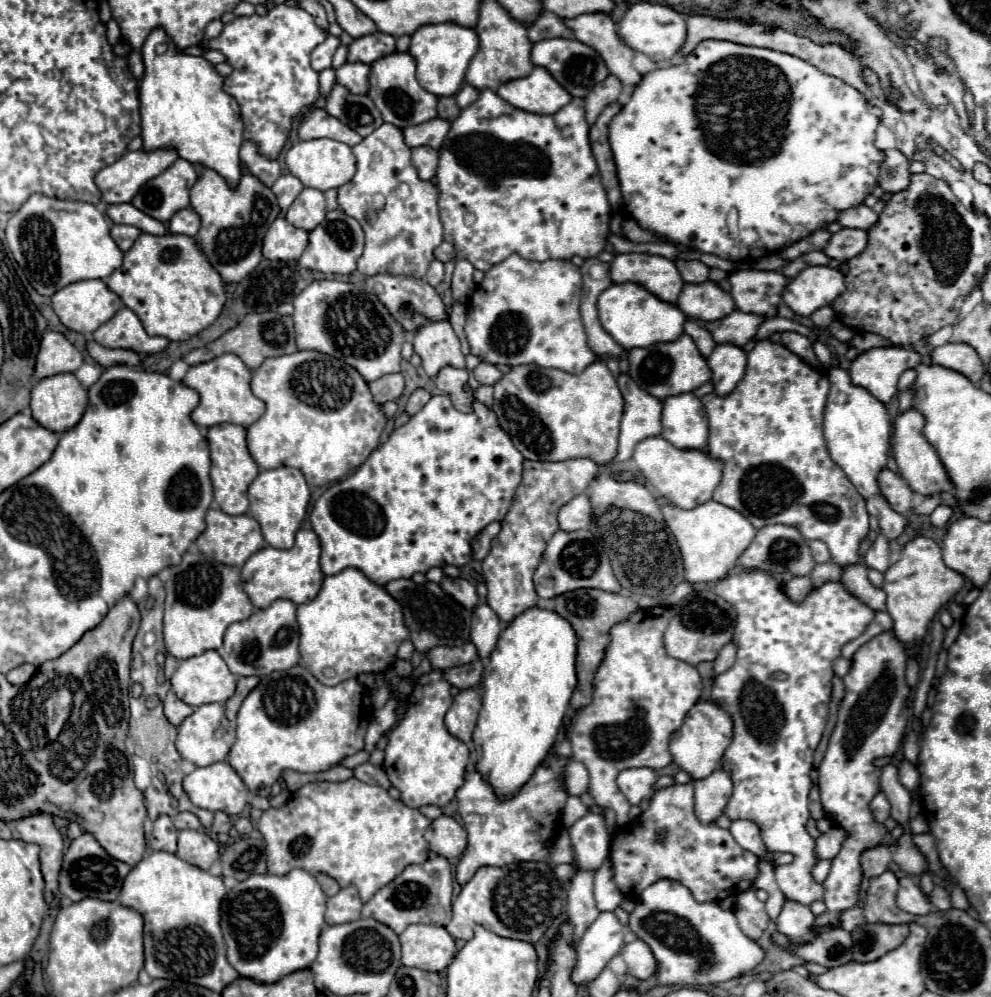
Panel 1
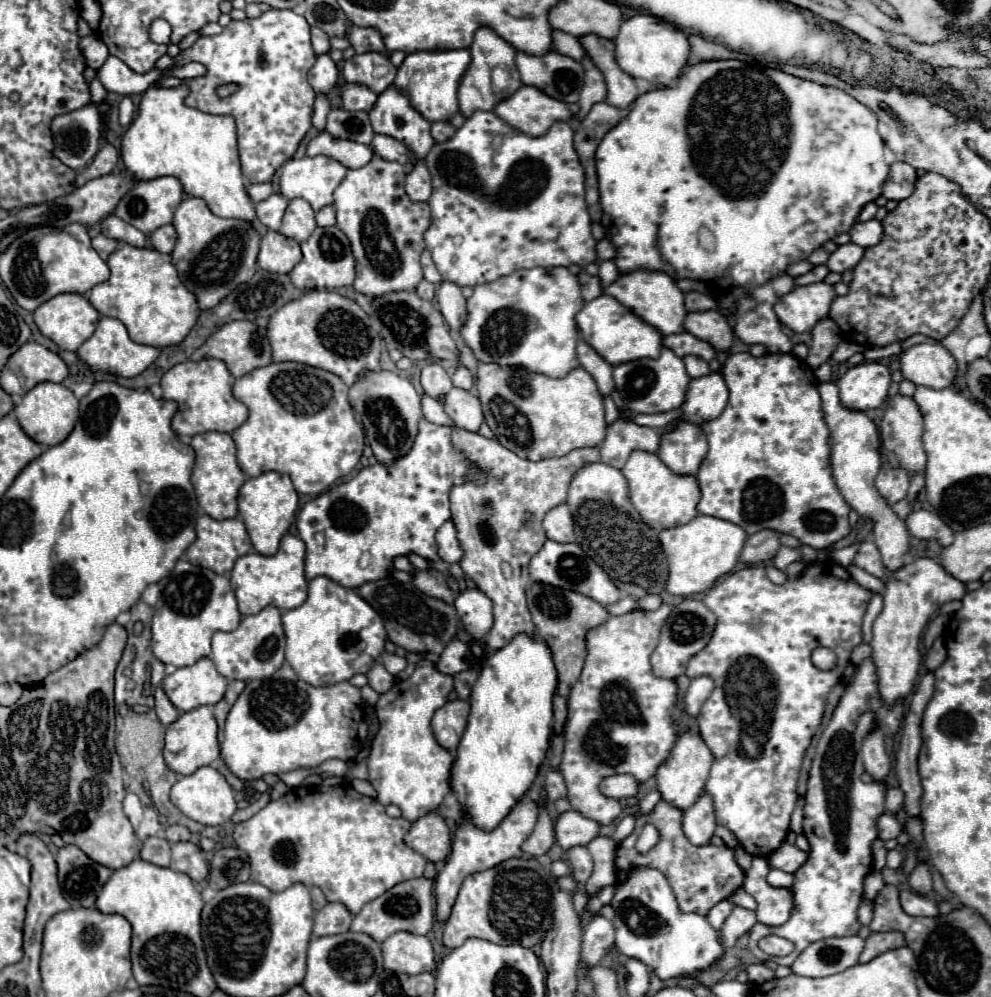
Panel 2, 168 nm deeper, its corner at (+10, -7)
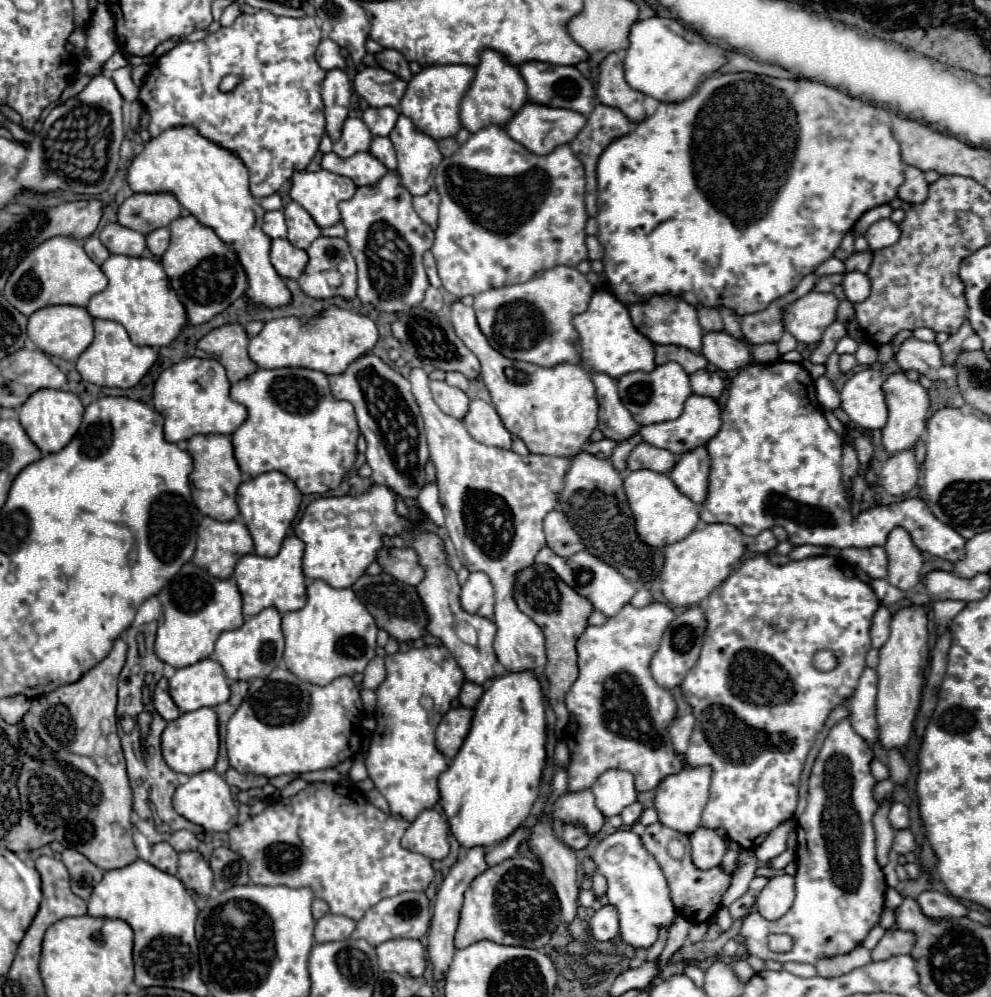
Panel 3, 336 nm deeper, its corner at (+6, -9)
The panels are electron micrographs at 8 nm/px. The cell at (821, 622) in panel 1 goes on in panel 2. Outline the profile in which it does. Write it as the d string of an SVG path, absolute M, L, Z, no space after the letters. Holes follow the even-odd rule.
M816 560L816 562L810 562L804 572L798 576L798 578L788 578L782 586L776 586L768 580L766 576L766 570L764 566L748 566L748 568L742 568L742 570L736 570L732 572L730 576L724 576L720 578L706 594L704 594L704 604L716 614L716 628L712 632L712 638L710 642L690 658L688 662L688 670L686 670L686 676L688 678L698 678L698 676L708 676L714 680L714 690L710 694L710 698L704 702L700 714L698 714L698 730L700 730L700 738L706 742L706 746L710 748L712 756L714 756L714 762L712 762L712 770L710 770L710 778L706 780L706 786L704 786L704 792L712 798L714 802L714 814L716 814L716 822L720 826L726 826L728 830L732 830L740 842L740 846L750 852L752 856L768 856L770 852L774 852L786 838L788 834L788 826L790 826L790 814L794 812L794 806L796 806L796 800L798 800L798 794L796 794L796 782L798 782L798 774L800 774L800 768L802 768L802 758L804 758L804 752L806 748L810 746L810 740L816 732L816 728L820 726L820 720L822 720L822 714L824 714L824 708L826 708L826 698L828 698L828 692L840 682L842 674L844 674L844 668L850 664L850 654L852 650L862 644L862 616L866 612L866 606L872 598L872 592L858 586L852 576L848 574L846 568L842 568L840 564L836 562L830 562L830 560ZM814 648L830 648L836 652L838 656L838 668L834 670L818 670L812 666L810 662L810 654Z

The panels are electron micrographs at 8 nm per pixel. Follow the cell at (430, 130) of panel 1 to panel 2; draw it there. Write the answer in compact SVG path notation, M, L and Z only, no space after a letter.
M374 134L370 148L374 150L376 156L380 156L384 160L392 160L398 164L408 164L412 160L412 154L406 150L406 146L402 146L402 142L394 140L390 136L384 136L384 134Z

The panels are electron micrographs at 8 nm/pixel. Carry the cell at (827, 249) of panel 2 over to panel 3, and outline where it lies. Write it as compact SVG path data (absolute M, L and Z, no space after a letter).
M846 234L844 240L842 240L842 244L840 244L840 248L834 252L834 258L844 260L844 258L850 256L852 252L854 252L854 236L852 236L852 234Z

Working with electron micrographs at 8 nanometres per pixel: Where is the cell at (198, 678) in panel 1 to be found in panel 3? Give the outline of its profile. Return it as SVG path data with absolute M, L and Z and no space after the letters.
M212 658L176 670L176 674L168 682L170 696L180 712L218 706L230 698L230 682L224 676L222 666Z

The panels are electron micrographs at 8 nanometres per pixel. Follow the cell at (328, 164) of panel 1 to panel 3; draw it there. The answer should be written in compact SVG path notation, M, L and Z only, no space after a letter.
M298 170L292 174L290 198L306 208L320 228L340 222L338 204L352 198L354 192L356 184L350 178L328 170Z

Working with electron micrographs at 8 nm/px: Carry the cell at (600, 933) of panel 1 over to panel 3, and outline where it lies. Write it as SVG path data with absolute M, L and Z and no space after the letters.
M610 904L608 906L602 906L590 918L590 930L592 930L592 936L598 942L612 940L618 934L618 916L616 916L616 910Z

